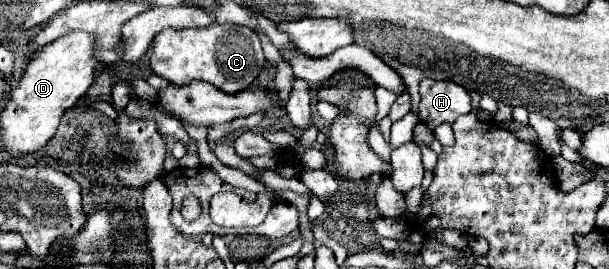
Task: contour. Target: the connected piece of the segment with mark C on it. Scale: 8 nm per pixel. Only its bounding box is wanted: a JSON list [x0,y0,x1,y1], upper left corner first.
[149,23,265,93]

